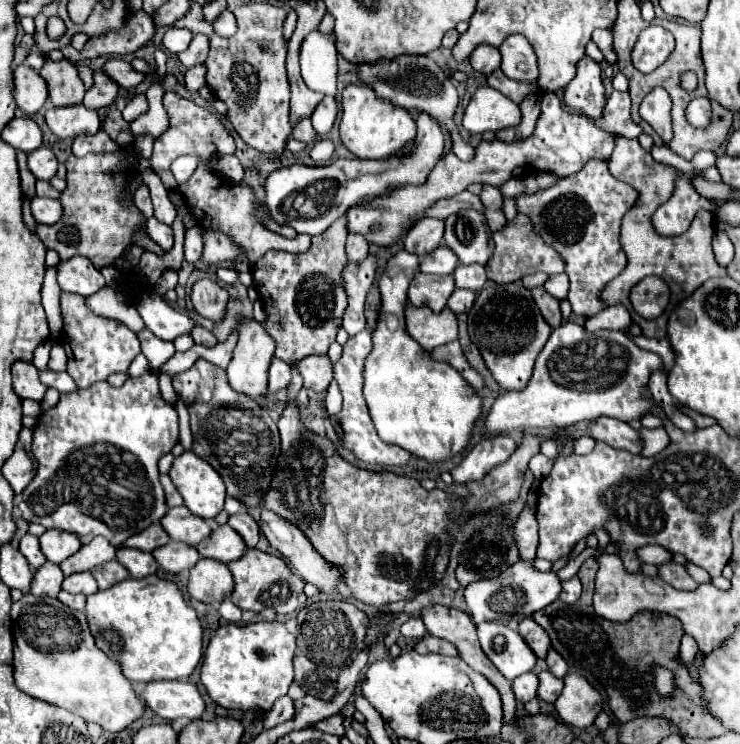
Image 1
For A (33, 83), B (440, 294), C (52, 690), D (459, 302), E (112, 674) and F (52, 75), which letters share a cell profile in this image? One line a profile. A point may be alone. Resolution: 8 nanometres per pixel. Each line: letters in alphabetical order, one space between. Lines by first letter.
A
B
C E
D
F

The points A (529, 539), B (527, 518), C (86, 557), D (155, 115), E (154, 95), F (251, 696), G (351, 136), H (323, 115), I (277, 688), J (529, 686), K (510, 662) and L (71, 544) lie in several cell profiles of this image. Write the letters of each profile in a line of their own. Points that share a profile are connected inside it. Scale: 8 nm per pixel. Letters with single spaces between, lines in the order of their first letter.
A B
C
D E
F I
G
H
J
K
L

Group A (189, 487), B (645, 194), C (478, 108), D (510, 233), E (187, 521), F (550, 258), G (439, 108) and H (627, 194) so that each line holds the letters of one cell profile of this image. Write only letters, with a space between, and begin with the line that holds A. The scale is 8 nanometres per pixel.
A
B
C
D F
E
G
H

